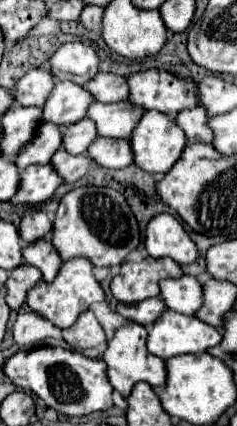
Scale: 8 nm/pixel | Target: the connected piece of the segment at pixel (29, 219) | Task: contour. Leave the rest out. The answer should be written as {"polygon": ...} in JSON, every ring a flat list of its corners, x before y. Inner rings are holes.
{"polygon":[[33,209,23,215,23,219,19,223,19,235,25,243,33,243,33,241,45,237,51,231,51,225,53,223,49,221,47,213]]}

